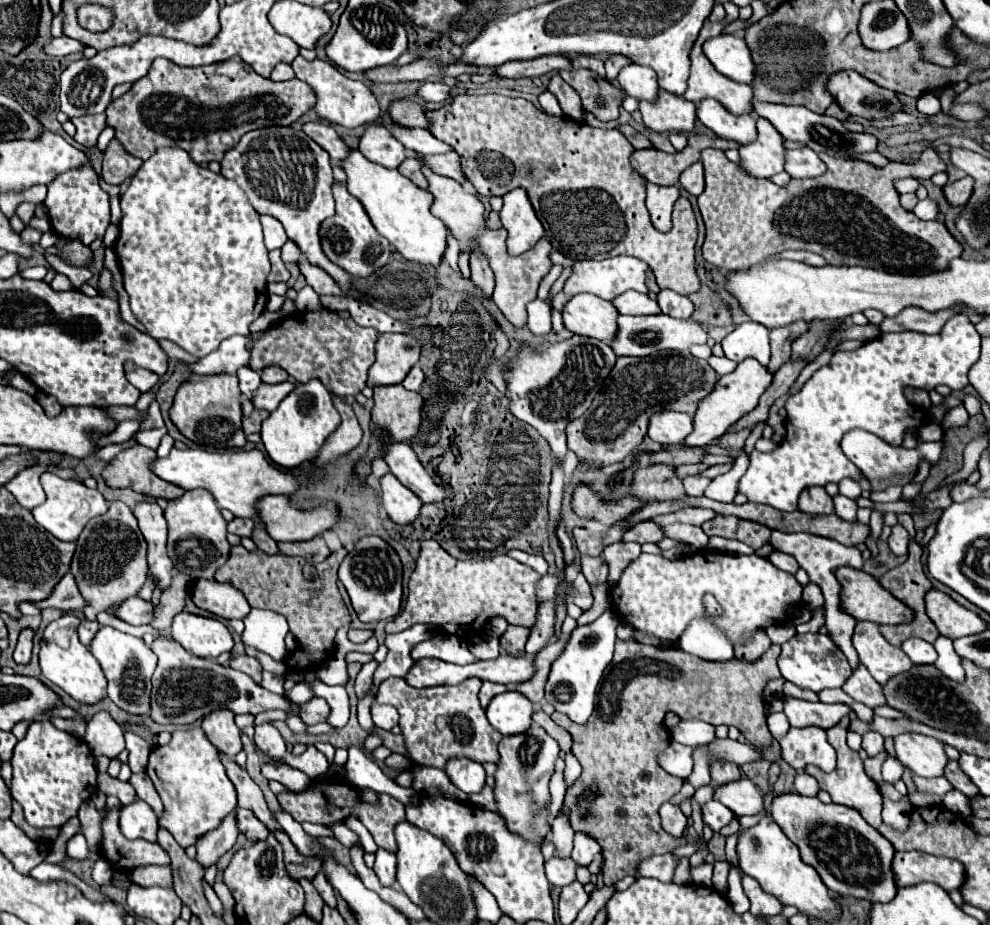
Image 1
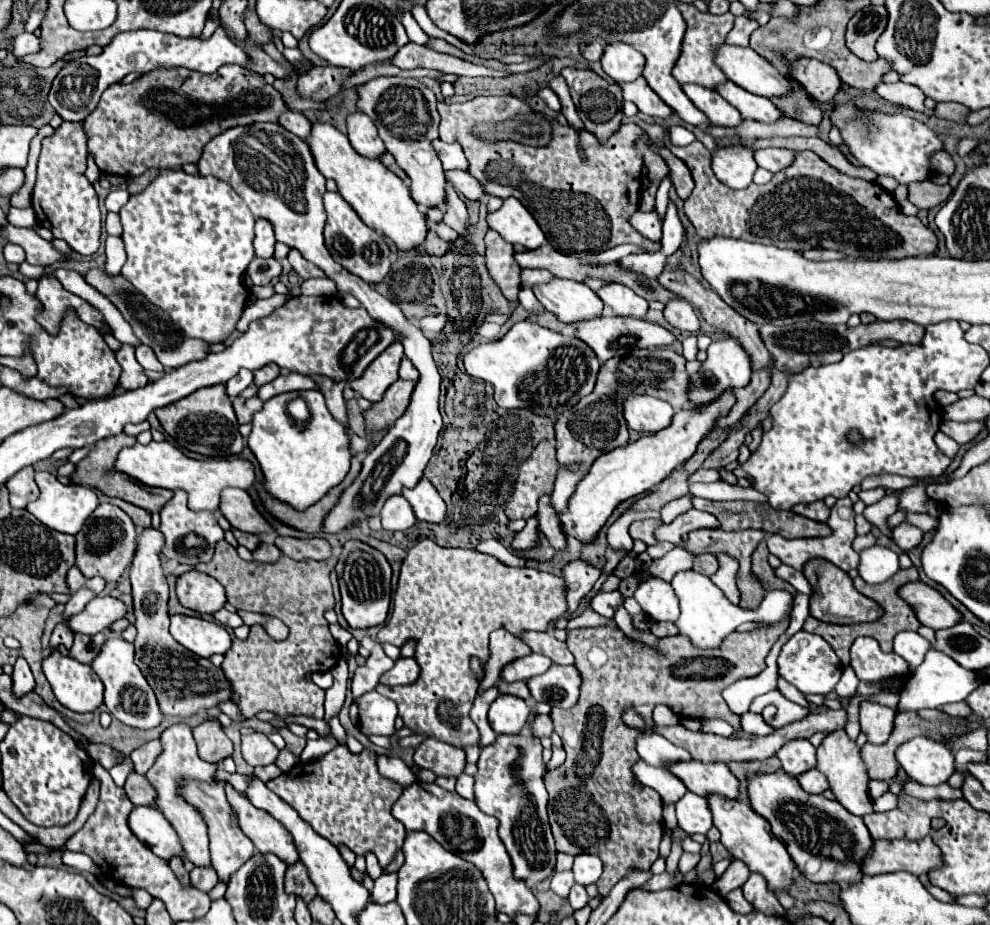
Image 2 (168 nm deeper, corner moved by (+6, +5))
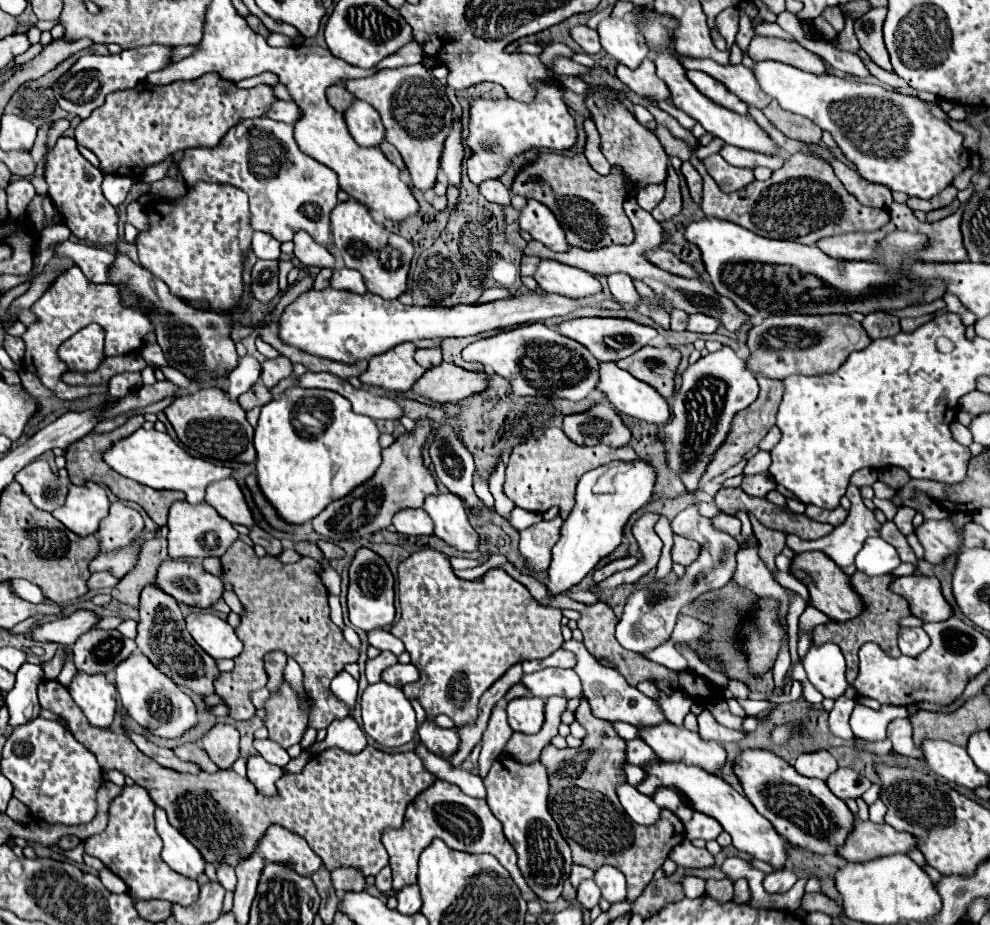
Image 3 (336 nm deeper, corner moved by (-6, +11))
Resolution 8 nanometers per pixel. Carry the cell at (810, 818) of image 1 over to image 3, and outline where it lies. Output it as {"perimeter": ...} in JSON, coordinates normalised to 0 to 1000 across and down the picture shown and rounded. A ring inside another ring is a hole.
{"perimeter":[[[774,810],[749,812],[741,821],[741,836],[743,836],[745,844],[749,846],[749,853],[752,853],[752,859],[756,862],[756,866],[764,872],[766,879],[770,879],[780,890],[780,894],[792,907],[796,907],[796,911],[818,918],[828,924],[844,924],[844,914],[851,914],[853,905],[857,905],[857,896],[861,896],[863,881],[859,879],[859,875],[855,872],[853,866],[848,866],[842,857],[838,857],[838,853],[832,844],[824,844],[824,842],[816,842],[812,838],[806,838],[800,827],[796,827],[790,818],[786,818]]]}

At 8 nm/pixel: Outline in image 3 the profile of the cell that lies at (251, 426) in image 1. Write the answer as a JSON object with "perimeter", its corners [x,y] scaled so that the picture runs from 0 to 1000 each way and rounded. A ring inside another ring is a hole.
{"perimeter":[[[261,412],[248,427],[242,427],[240,429],[240,438],[246,442],[246,444],[253,444],[257,440],[265,440],[269,438],[271,434],[275,434],[275,425]]]}

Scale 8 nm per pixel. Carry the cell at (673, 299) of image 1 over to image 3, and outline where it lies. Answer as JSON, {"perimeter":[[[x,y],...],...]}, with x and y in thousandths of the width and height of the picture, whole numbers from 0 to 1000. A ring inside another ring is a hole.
{"perimeter":[[[697,341],[697,347],[695,347],[695,358],[701,358],[701,360],[721,360],[725,356],[727,347],[723,347],[721,343],[711,343],[711,341]]]}

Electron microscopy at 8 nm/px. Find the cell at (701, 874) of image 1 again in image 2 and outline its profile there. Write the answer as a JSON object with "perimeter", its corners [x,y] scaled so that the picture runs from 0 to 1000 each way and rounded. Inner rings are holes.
{"perimeter":[[[691,922],[689,926],[687,926],[687,935],[685,935],[685,939],[689,942],[689,944],[695,944],[695,942],[699,942],[701,937],[703,937],[703,933],[707,931],[707,924],[697,924],[697,922]]]}

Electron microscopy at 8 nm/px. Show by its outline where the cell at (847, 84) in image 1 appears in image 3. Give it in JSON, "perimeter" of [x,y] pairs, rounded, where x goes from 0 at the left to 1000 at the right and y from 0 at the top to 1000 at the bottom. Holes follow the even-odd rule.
{"perimeter":[[[762,38],[762,42],[756,49],[756,62],[760,66],[788,66],[794,70],[800,70],[810,77],[818,77],[824,81],[834,79],[834,72],[826,59],[818,57],[804,44],[792,44],[784,40],[770,40]]]}

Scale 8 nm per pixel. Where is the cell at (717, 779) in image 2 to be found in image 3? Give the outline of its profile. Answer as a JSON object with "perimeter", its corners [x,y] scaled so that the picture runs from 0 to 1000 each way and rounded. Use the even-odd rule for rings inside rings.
{"perimeter":[[[675,779],[659,786],[644,786],[644,797],[657,805],[665,818],[707,827],[715,831],[715,836],[723,836],[733,823],[733,812],[727,803],[711,801],[705,792]]]}

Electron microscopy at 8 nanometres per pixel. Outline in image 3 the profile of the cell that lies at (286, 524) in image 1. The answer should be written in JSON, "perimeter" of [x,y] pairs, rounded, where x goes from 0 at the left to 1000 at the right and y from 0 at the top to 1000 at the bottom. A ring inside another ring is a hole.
{"perimeter":[[[224,518],[212,522],[208,529],[208,544],[214,546],[222,559],[230,561],[232,565],[242,565],[248,570],[257,570],[257,561],[253,550],[248,548],[246,535],[236,518]]]}

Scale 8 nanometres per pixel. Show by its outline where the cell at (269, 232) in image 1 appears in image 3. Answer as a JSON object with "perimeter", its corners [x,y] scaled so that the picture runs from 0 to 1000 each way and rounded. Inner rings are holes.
{"perimeter":[[[257,252],[255,256],[255,271],[261,280],[281,280],[283,278],[283,263],[269,252]]]}

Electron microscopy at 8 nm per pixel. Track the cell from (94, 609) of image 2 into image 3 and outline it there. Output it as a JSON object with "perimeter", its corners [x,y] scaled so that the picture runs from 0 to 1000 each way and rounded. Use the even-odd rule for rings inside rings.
{"perimeter":[[[77,661],[69,667],[32,678],[30,689],[38,695],[59,695],[59,697],[75,697],[77,691],[93,680],[93,676],[101,667],[93,661]]]}

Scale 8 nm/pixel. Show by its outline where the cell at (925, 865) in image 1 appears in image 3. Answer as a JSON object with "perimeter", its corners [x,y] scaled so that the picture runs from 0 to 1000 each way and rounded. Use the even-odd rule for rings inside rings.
{"perimeter":[[[863,885],[863,894],[846,918],[846,924],[853,931],[879,931],[881,926],[917,922],[917,918],[923,916],[925,907],[913,898],[905,898],[899,892]]]}

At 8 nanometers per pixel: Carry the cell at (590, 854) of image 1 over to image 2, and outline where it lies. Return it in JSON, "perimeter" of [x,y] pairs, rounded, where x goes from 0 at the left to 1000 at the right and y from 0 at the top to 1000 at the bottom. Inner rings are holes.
{"perimeter":[[[594,922],[582,924],[578,942],[580,942],[582,955],[586,955],[586,957],[602,955],[604,948],[608,946],[608,933],[606,933],[606,929],[602,929],[602,924],[594,924]]]}

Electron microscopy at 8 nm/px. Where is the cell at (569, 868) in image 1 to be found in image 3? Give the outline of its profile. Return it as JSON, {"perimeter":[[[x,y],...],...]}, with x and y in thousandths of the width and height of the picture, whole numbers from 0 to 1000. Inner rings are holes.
{"perimeter":[[[598,950],[586,955],[582,972],[584,972],[584,976],[588,976],[592,983],[600,983],[600,981],[604,981],[606,970],[608,970],[608,968],[606,968],[606,961],[604,961],[604,957],[602,957]]]}

